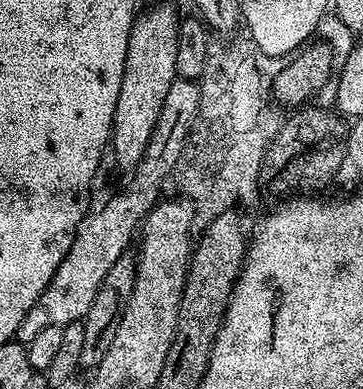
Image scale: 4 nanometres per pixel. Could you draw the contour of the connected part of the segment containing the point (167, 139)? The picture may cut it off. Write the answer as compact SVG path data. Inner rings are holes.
M177 77L167 91L167 100L163 100L163 112L159 112L155 132L151 134L151 144L147 144L147 152L143 152L140 166L132 171L130 178L133 179L126 184L122 194L107 199L98 210L96 207L86 214L75 232L67 256L59 264L55 276L51 276L51 284L43 288L43 296L35 300L31 312L27 312L27 316L23 318L23 324L17 329L16 341L27 344L47 328L80 322L87 316L91 304L95 304L99 284L103 284L107 272L111 272L114 267L115 260L119 260L119 256L130 249L129 241L132 238L134 241L145 217L162 197L161 189L172 179L173 169L175 164L179 164L179 156L189 139L189 132L197 120L200 107L200 85L194 79Z

